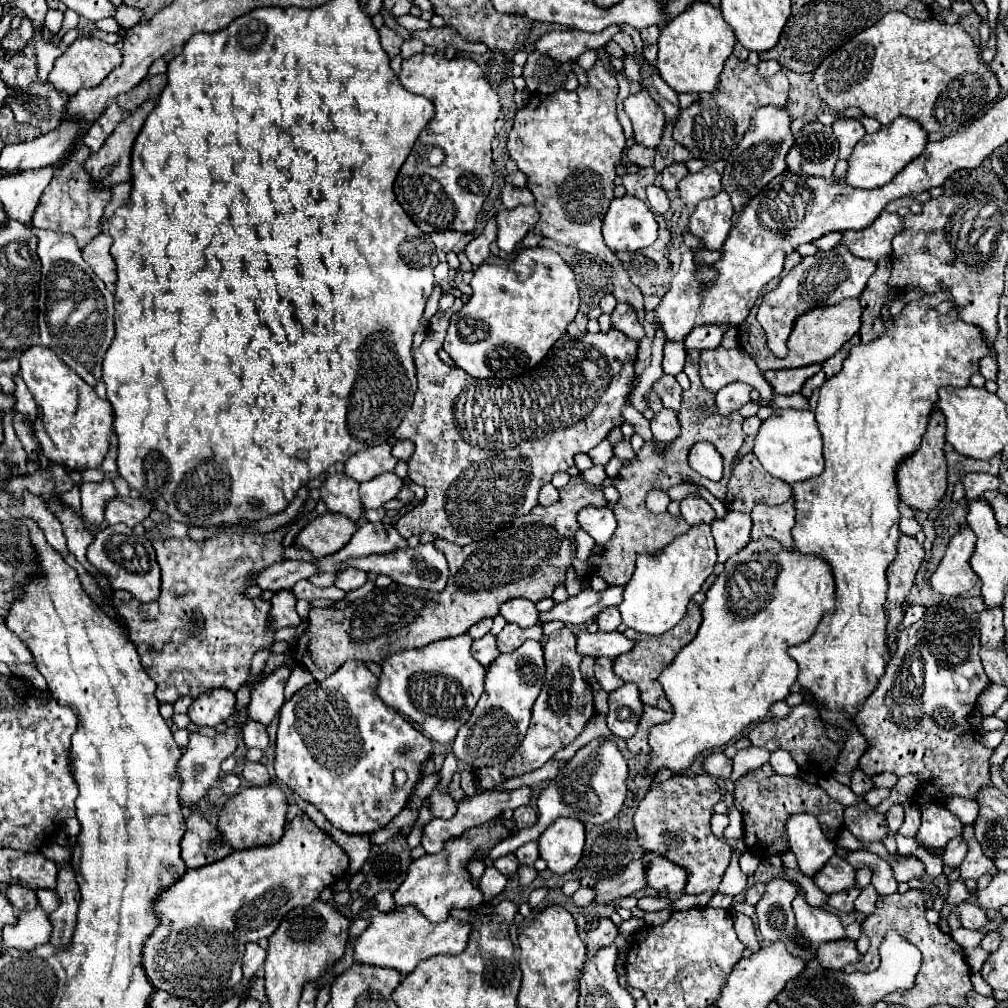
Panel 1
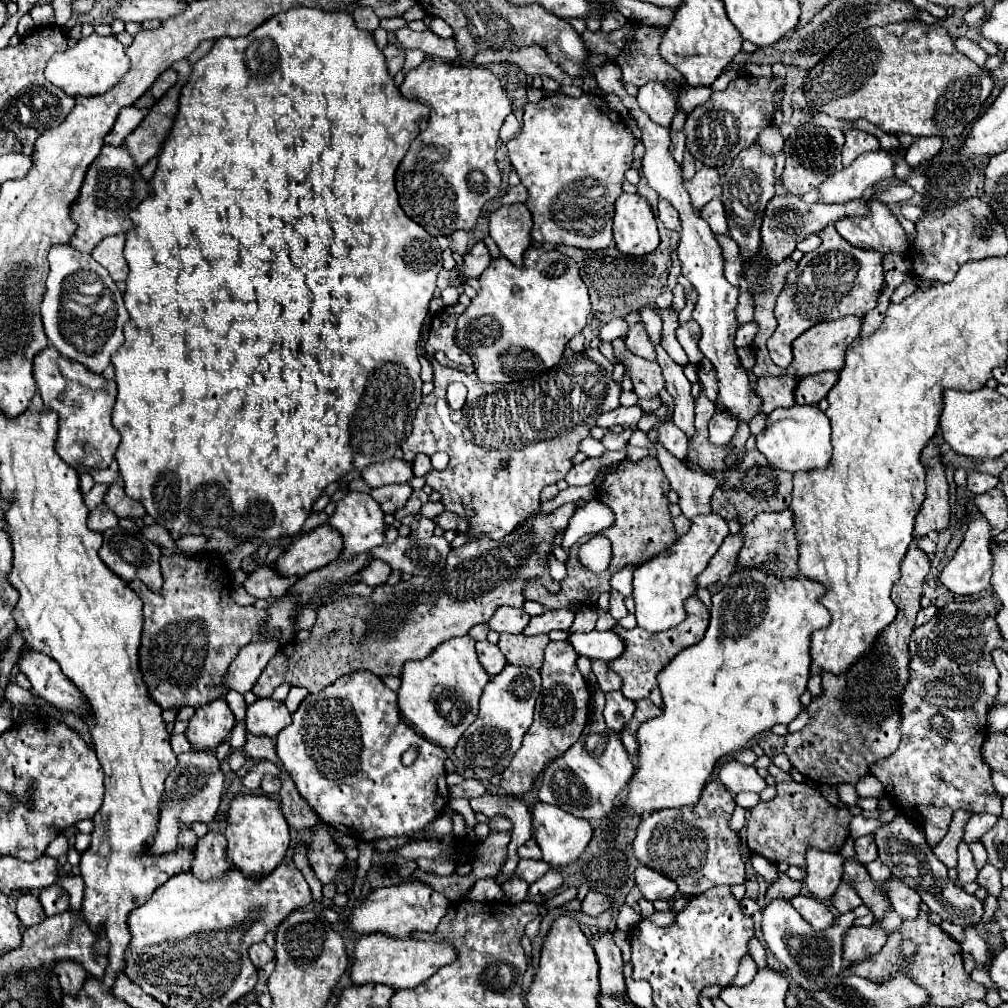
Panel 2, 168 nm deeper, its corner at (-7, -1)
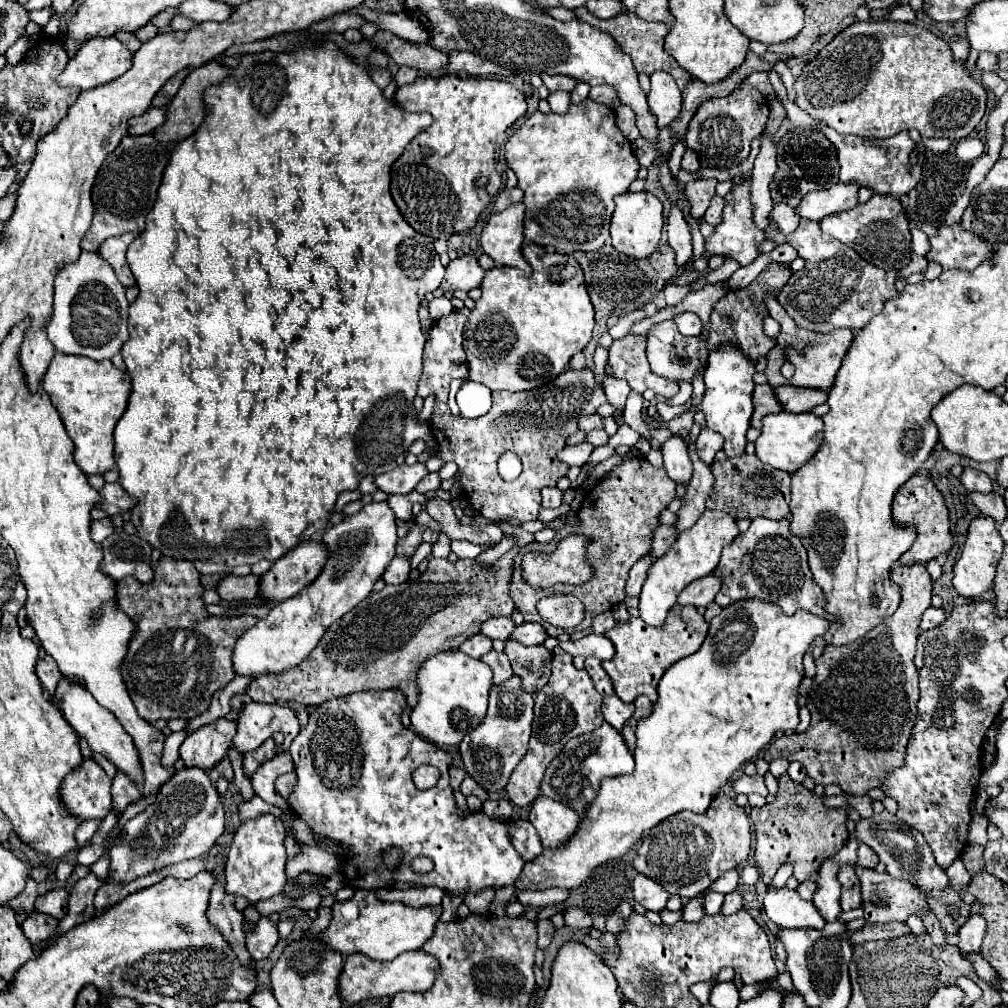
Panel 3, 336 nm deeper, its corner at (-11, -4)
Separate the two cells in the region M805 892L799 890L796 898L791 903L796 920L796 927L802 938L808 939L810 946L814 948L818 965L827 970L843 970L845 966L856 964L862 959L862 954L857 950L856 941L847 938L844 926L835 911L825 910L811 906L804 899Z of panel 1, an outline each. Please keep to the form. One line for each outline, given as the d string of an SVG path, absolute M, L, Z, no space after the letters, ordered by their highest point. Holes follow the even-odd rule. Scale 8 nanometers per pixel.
M799 890L791 903L800 937L808 939L812 948L847 938L845 927L835 911L811 906L804 899L804 893Z
M850 938L820 944L814 948L814 951L818 965L827 970L843 970L845 966L856 964L862 959L862 954L857 950L856 941Z

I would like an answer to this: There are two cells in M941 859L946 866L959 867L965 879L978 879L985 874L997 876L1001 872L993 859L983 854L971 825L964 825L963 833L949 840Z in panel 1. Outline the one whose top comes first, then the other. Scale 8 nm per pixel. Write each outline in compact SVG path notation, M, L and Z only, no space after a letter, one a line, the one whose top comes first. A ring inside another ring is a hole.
M964 825L962 837L968 842L968 852L962 864L960 864L960 875L965 879L978 879L985 874L997 876L1001 870L997 868L993 859L983 854L980 843L977 842L975 832L971 825Z
M958 835L949 840L945 850L941 855L943 864L946 866L959 867L964 861L968 852L968 842L962 835Z

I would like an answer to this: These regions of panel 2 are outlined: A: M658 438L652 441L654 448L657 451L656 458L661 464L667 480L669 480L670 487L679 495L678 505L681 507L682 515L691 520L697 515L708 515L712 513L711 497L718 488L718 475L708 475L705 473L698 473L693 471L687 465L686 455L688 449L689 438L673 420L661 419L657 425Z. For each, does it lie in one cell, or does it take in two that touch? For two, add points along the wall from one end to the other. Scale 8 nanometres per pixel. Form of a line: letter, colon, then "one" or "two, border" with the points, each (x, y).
A: two, border (658, 437), (658, 440), (674, 456), (685, 460)

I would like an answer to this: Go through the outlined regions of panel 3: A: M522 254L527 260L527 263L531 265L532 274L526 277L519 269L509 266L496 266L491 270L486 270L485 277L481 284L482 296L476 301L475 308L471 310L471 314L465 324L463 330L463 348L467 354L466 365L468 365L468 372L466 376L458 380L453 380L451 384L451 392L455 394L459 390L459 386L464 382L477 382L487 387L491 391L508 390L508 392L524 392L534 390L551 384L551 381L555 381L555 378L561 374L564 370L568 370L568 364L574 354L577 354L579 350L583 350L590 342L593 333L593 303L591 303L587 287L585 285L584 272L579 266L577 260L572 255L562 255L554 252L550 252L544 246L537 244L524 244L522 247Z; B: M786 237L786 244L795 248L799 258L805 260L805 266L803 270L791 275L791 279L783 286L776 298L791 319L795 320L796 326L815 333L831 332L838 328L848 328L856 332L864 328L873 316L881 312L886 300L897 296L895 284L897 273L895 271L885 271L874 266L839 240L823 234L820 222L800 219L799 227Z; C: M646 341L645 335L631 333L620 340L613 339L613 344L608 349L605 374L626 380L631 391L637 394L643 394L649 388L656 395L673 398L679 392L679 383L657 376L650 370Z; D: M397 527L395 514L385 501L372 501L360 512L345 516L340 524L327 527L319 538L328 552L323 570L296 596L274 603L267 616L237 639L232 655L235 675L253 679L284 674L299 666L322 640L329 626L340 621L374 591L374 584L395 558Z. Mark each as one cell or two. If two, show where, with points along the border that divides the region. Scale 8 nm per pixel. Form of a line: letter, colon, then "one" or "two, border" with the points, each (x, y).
A: one
B: one
C: one
D: one

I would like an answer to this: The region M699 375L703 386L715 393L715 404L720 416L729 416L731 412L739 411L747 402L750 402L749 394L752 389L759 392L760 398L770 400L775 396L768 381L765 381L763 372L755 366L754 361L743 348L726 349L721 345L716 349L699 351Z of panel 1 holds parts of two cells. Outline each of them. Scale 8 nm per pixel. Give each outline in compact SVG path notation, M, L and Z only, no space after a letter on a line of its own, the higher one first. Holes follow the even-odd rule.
M721 345L716 349L699 351L699 375L703 386L712 393L718 392L720 388L734 381L745 381L749 386L752 386L752 389L759 392L760 398L770 400L772 396L775 396L772 387L769 387L768 381L765 381L763 372L755 366L754 361L743 348L726 349Z
M734 381L715 392L715 404L720 416L729 416L731 412L739 411L744 407L749 399L752 386L745 381Z

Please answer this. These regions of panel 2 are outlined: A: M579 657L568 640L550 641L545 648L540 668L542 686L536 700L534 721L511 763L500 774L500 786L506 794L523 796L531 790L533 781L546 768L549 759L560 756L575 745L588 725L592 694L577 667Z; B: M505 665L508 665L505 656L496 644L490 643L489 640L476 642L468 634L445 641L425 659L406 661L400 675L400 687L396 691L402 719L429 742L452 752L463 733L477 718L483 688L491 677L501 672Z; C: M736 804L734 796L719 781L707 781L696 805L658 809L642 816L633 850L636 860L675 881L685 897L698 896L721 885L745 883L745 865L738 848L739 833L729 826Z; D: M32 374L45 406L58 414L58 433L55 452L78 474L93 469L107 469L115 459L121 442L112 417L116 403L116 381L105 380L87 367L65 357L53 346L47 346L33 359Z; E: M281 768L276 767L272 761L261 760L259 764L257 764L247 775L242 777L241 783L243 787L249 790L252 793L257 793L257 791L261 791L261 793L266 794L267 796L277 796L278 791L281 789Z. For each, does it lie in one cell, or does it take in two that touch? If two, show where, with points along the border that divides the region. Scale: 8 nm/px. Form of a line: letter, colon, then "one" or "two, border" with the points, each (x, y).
A: one
B: two, border (476, 642), (475, 652), (478, 662), (491, 676)
C: one
D: one
E: two, border (278, 778), (268, 772), (260, 780), (259, 790)

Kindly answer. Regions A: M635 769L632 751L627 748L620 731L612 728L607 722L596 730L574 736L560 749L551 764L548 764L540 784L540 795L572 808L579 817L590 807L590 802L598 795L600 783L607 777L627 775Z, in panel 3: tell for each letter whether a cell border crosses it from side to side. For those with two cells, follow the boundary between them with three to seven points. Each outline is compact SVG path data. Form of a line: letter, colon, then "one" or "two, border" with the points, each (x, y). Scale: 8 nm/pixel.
A: one

